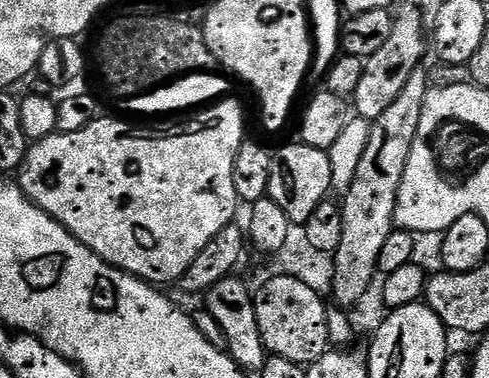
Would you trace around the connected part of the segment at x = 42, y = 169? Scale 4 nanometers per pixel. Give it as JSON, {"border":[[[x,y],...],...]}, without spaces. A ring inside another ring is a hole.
{"border":[[[223,97],[204,106],[195,120],[183,119],[180,123],[161,121],[158,126],[158,135],[154,138],[134,136],[132,129],[123,127],[115,117],[109,117],[109,119],[100,117],[89,125],[85,125],[85,129],[77,129],[77,133],[56,133],[44,139],[34,140],[27,148],[22,167],[18,168],[17,182],[32,203],[36,203],[41,210],[49,213],[49,217],[56,219],[68,233],[77,237],[77,241],[81,241],[81,245],[97,253],[97,257],[104,259],[110,267],[136,275],[138,279],[144,279],[152,285],[164,285],[163,283],[171,283],[174,279],[175,282],[182,280],[189,265],[193,265],[193,261],[201,253],[201,249],[205,249],[205,245],[209,245],[209,241],[213,241],[213,237],[217,237],[221,229],[225,229],[232,223],[236,218],[235,210],[240,210],[241,207],[237,189],[233,189],[233,161],[237,161],[237,149],[241,149],[245,141],[243,107],[237,100],[231,98],[235,97]]]}

